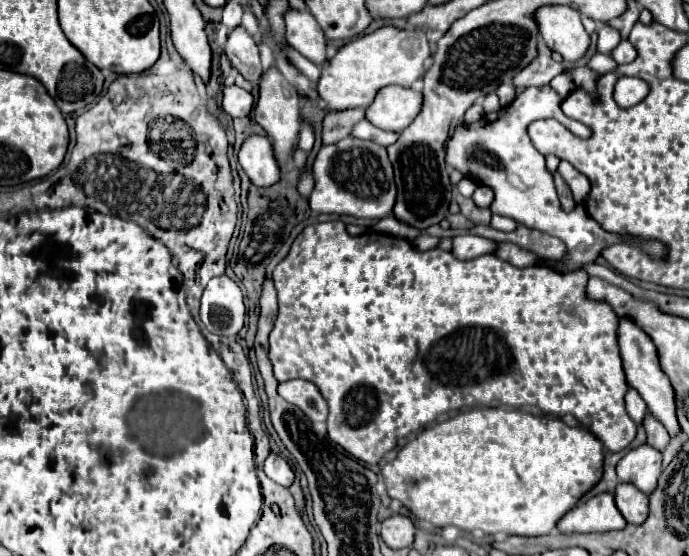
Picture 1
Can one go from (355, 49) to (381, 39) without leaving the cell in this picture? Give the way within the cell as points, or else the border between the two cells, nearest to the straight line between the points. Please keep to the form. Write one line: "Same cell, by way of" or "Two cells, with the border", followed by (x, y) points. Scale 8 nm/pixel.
Same cell, by way of (368, 40)

